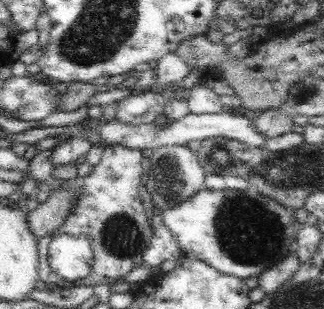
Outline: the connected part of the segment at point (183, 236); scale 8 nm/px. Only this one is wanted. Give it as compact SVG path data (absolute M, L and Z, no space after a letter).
M256 187L248 190L215 191L206 188L191 195L187 201L175 204L161 213L164 226L172 233L184 253L204 261L219 273L245 279L262 274L282 262L289 252L297 249L296 231L300 224L293 213L271 197L265 197Z

